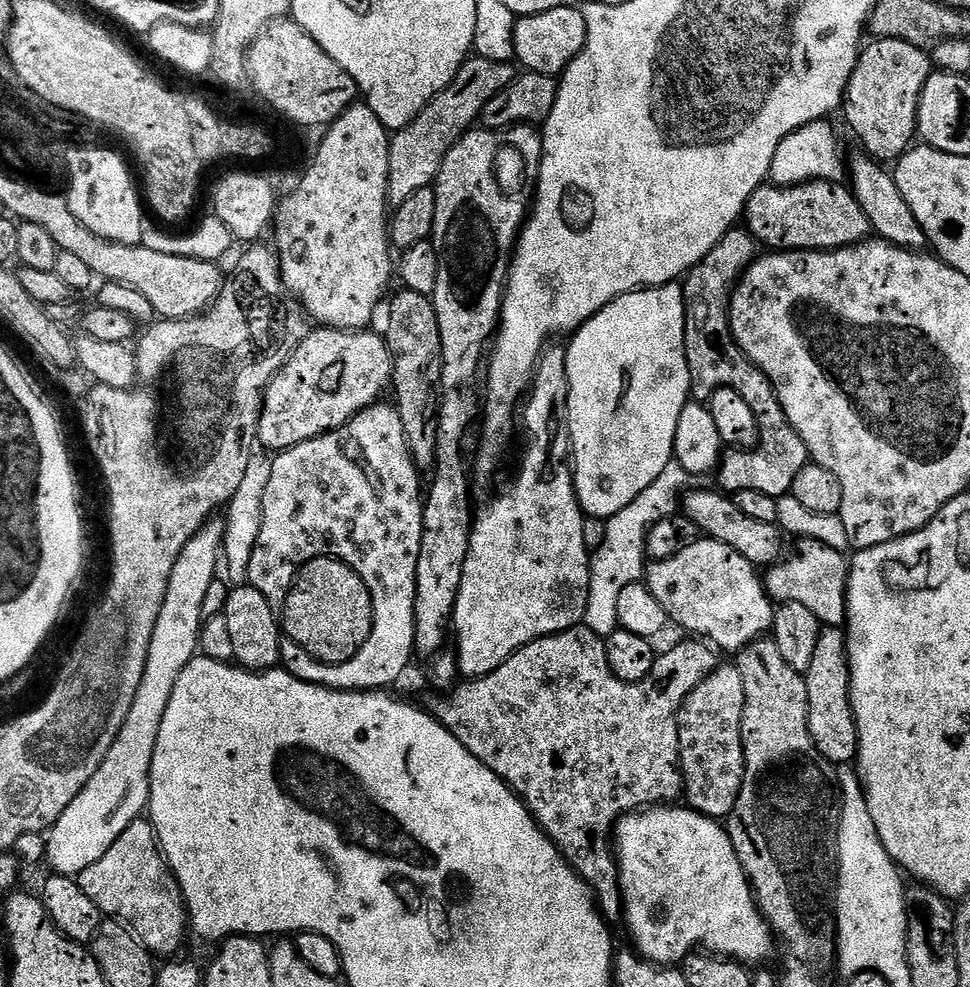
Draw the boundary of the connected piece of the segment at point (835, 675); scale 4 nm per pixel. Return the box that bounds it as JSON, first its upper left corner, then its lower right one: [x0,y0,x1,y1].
[803,627,858,766]

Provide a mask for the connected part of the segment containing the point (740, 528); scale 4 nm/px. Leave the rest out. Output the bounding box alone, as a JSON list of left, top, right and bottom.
[682,487,786,566]

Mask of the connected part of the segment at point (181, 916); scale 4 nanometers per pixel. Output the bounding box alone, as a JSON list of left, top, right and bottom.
[78,818,190,958]

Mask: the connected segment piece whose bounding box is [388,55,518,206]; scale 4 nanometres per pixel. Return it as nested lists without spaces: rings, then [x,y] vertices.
[[[473,55],[465,60],[464,65],[458,70],[458,74],[450,82],[450,86],[446,86],[446,90],[442,90],[431,100],[425,108],[418,113],[417,116],[405,128],[399,129],[391,137],[390,140],[390,178],[388,179],[388,202],[389,205],[395,206],[406,202],[406,198],[410,198],[410,194],[414,194],[414,190],[419,188],[431,188],[436,183],[436,175],[440,173],[442,162],[446,158],[446,154],[450,154],[453,146],[462,139],[466,133],[473,127],[472,124],[481,119],[484,107],[493,100],[499,92],[505,92],[513,80],[516,79],[518,72],[514,70],[512,64],[499,64],[498,62],[490,62],[486,58]]]

